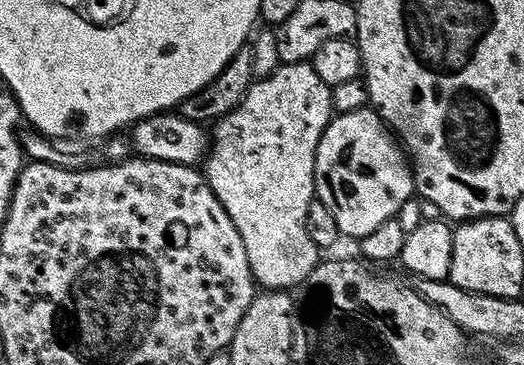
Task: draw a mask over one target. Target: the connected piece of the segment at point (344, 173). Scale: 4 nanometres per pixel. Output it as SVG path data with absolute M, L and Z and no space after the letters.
M371 106L354 113L333 114L318 141L314 173L315 198L330 209L341 236L349 235L352 241L374 233L382 221L395 219L398 209L414 195L412 168L406 162L405 152Z

